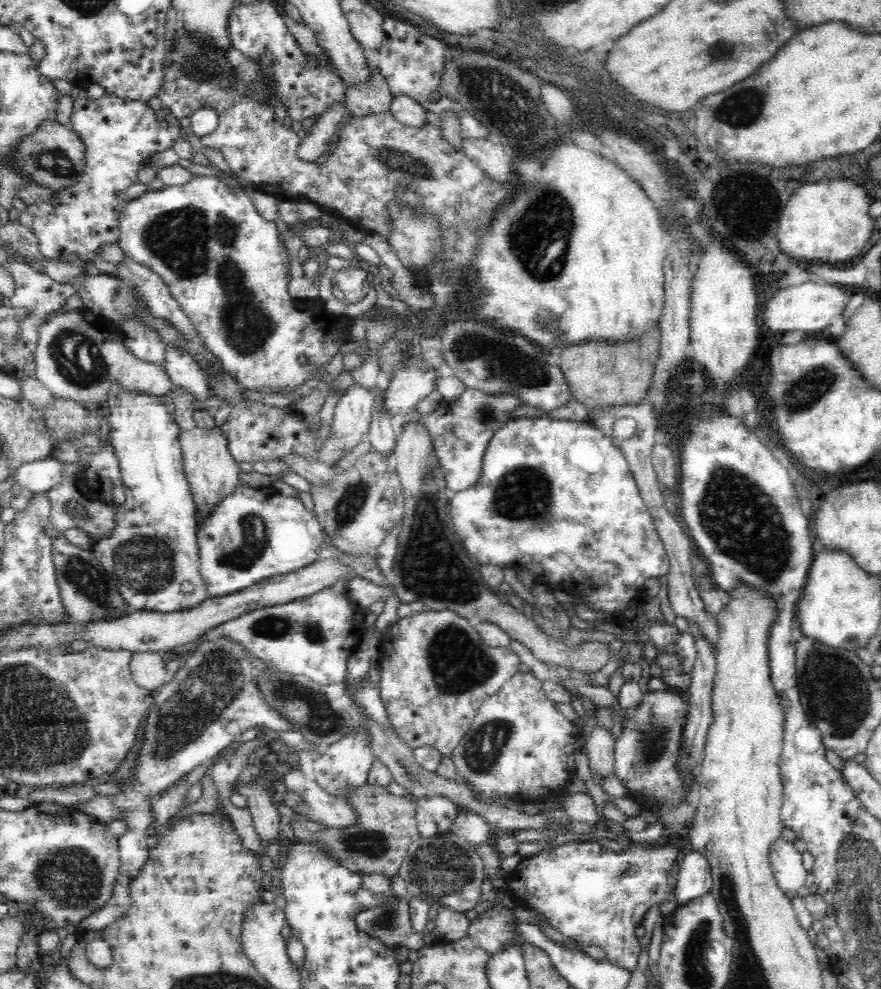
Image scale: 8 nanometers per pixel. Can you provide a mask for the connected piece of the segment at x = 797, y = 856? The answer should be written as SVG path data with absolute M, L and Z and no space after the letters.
M780 839L770 850L770 864L774 879L784 895L792 900L798 890L805 887L810 872L804 869L802 856L795 846Z

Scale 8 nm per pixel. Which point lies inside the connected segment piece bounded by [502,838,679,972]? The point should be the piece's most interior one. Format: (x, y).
(593, 895)

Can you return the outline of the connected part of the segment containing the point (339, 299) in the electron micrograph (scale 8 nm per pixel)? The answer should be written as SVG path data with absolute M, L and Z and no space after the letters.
M366 242L351 246L356 261L349 262L338 256L325 256L319 259L308 255L302 266L302 275L306 279L314 279L320 273L318 300L320 306L328 314L342 315L346 318L359 318L364 312L369 311L377 304L377 295L373 293L368 302L360 302L369 292L374 291L374 275L368 271L367 265L381 265L380 257Z

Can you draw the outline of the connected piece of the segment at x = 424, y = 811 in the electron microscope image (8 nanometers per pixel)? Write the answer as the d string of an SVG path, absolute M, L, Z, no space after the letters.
M435 796L414 802L417 811L417 830L421 838L433 838L453 832L457 818L454 803L446 797Z

